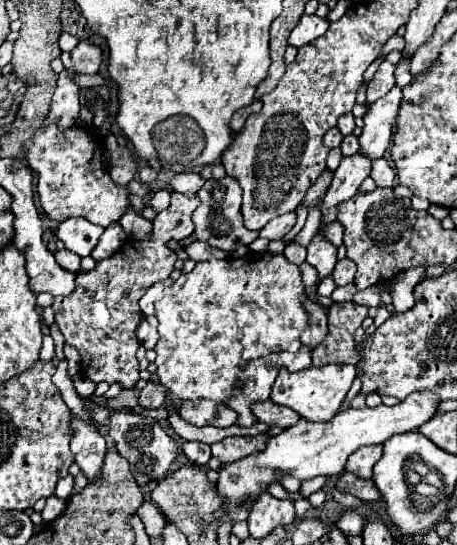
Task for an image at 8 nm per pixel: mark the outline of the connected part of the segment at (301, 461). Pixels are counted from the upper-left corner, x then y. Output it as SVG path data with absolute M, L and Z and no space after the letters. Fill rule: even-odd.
M423 390L423 392L413 392L401 404L395 404L395 406L379 404L377 408L365 406L363 410L355 410L355 408L341 410L329 422L321 422L321 424L301 418L295 426L283 430L279 436L273 436L267 442L267 448L263 452L251 454L219 470L221 476L217 480L217 488L223 496L227 496L225 506L229 510L229 512L221 512L219 524L223 524L227 518L233 518L235 522L245 520L251 506L243 508L239 502L243 502L245 496L251 496L253 500L257 500L261 492L267 492L267 486L271 482L277 482L279 472L291 474L299 480L307 480L315 476L339 476L345 472L347 458L357 448L365 444L383 444L387 438L395 434L419 430L421 424L429 422L435 416L439 404L441 404L441 398L435 392Z

